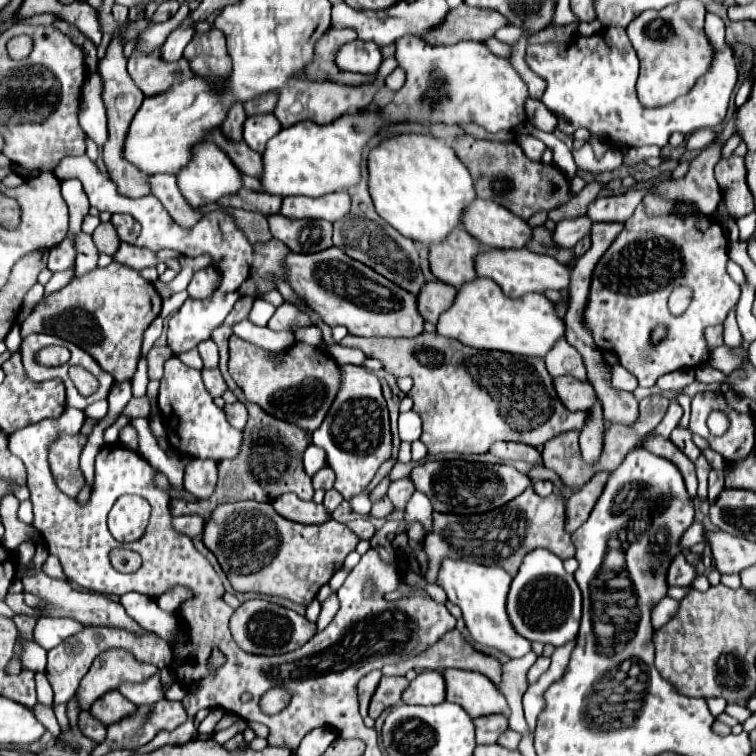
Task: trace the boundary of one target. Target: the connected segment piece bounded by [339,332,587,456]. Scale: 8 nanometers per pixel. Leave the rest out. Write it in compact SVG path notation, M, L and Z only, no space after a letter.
M423 332L415 338L359 338L347 334L339 344L359 348L367 358L381 360L385 370L393 376L413 378L413 388L407 396L413 400L413 412L421 416L423 434L419 440L427 446L431 456L441 452L483 454L497 440L541 446L561 432L581 430L587 418L587 412L571 412L561 404L553 388L553 378L545 368L545 360L537 356L525 358L505 352L475 350L453 338L443 338L437 332Z

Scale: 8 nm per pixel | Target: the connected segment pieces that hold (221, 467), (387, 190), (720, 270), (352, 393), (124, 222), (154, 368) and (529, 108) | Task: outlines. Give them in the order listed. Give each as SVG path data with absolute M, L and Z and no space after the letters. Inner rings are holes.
M245 402L249 410L249 420L243 428L245 440L241 442L241 452L233 460L221 460L217 462L219 480L213 496L205 500L185 502L185 500L173 500L171 502L171 514L183 516L183 514L199 514L203 518L211 516L211 510L217 504L223 502L239 502L239 500L257 500L257 502L273 502L277 496L285 492L295 492L301 500L313 498L313 486L311 478L303 470L303 452L309 446L309 432L303 428L297 428L285 420L277 420L269 414L265 414L257 404Z
M399 134L383 140L377 148L373 148L367 156L367 172L369 172L369 194L373 198L377 214L389 222L395 230L415 242L441 242L445 236L461 224L461 212L475 200L473 178L469 170L461 164L453 148L449 148L441 138L431 134Z
M643 204L635 210L635 214L625 222L621 234L613 240L607 252L597 262L593 272L591 288L589 288L589 304L585 306L585 324L593 332L593 342L601 350L609 350L619 358L619 364L627 368L637 380L641 388L655 386L657 378L669 374L679 368L695 368L695 354L703 354L699 360L709 358L709 350L703 338L703 330L707 326L723 324L729 310L739 300L739 284L731 280L727 274L727 236L719 222L705 214L693 214L687 218L679 216L657 216L649 218L643 210ZM673 286L689 286L693 290L693 302L687 312L679 318L671 316L667 310L667 298ZM657 326L665 326L667 334L661 342L651 344L651 332Z
M341 366L341 388L323 424L313 432L313 444L327 452L327 464L337 474L335 490L339 490L345 500L351 500L367 488L377 468L391 458L389 412L375 374L367 372L363 366Z
M113 214L111 224L115 226L119 240L129 242L129 244L133 244L133 240L137 240L139 230L141 230L141 226L137 226L137 220L133 220L133 216L129 216L129 214Z
M153 346L147 355L148 375L151 379L160 380L163 376L163 366L167 359L173 356L168 346Z
M535 98L525 100L525 114L535 128L539 128L543 132L555 132L557 118L543 106L541 100L535 100Z

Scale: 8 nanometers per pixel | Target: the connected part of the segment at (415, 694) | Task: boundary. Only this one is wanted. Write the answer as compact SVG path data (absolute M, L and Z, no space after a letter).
M425 670L415 676L401 694L405 704L441 704L445 700L445 680L441 672Z

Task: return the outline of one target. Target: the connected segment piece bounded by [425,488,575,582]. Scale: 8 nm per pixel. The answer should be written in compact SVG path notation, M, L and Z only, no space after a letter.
M527 488L517 500L505 504L505 508L473 514L473 516L455 516L455 514L433 514L433 532L425 538L425 552L429 556L429 570L425 580L435 582L437 570L443 558L469 560L479 564L493 564L505 568L511 576L517 574L517 568L523 556L535 548L551 550L561 560L573 558L575 546L571 536L563 530L565 526L565 502L557 496L541 498Z

